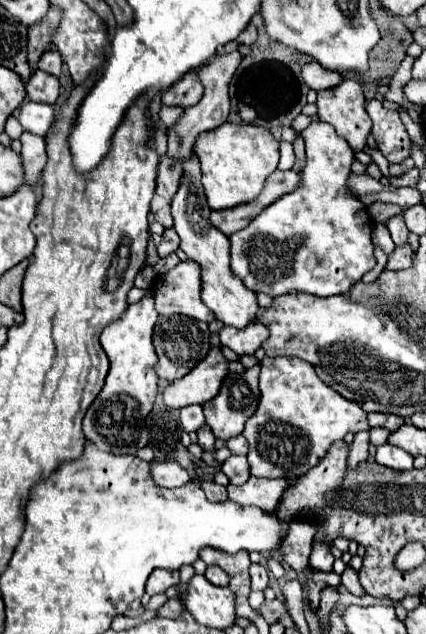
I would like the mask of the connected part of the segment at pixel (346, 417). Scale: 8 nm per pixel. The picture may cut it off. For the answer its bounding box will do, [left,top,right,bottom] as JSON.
[243,356,369,478]

